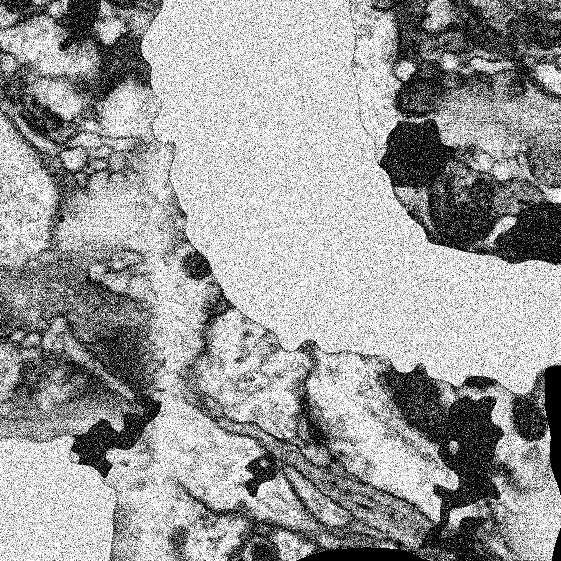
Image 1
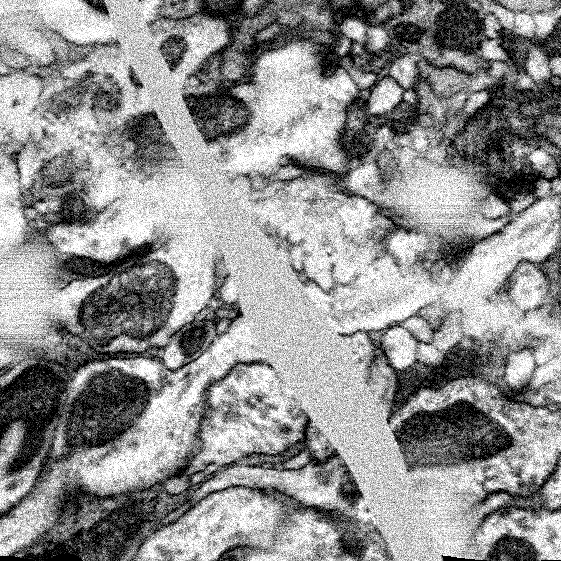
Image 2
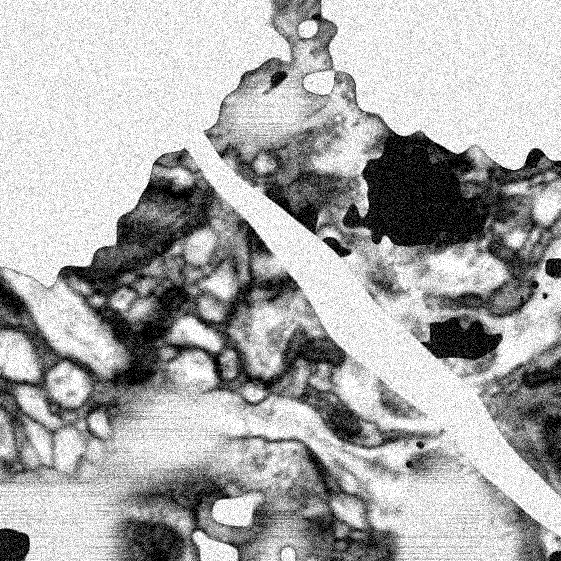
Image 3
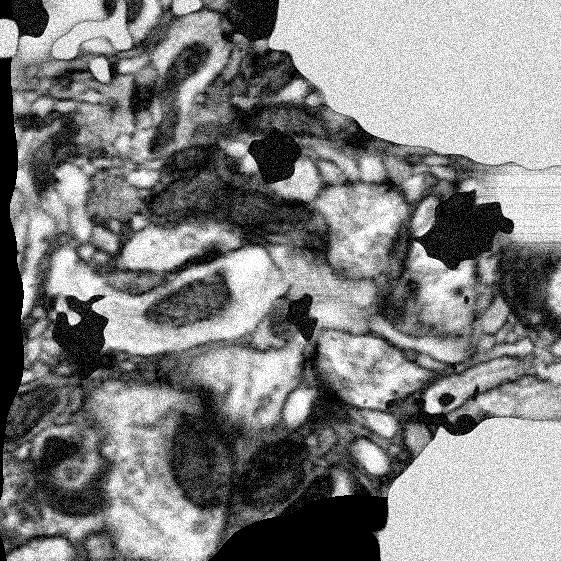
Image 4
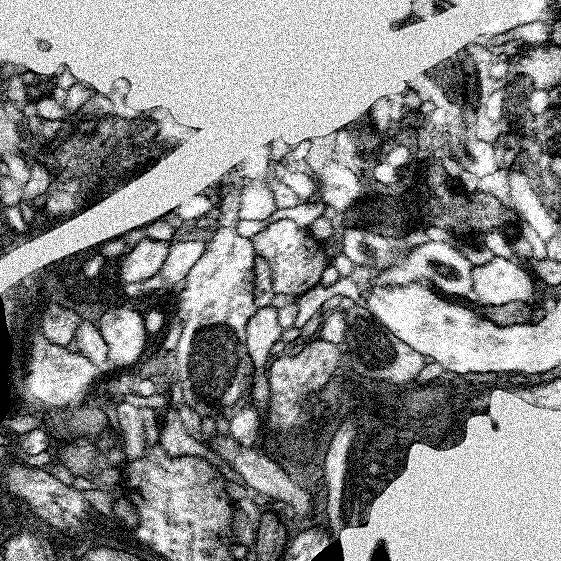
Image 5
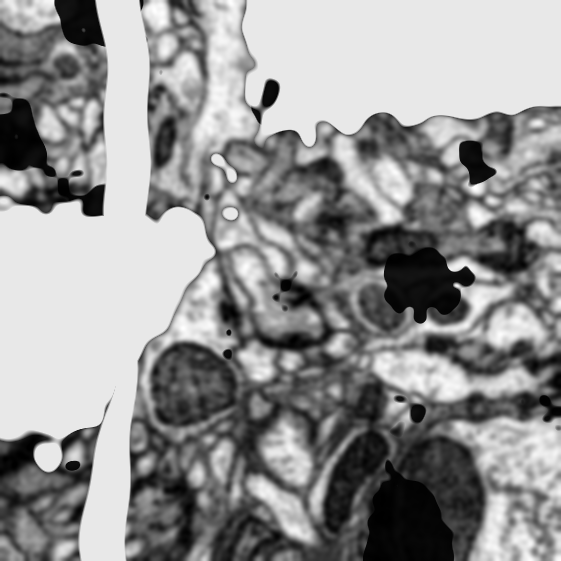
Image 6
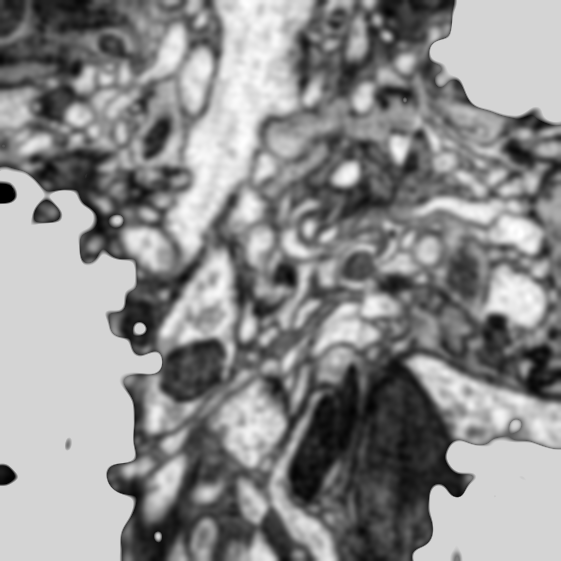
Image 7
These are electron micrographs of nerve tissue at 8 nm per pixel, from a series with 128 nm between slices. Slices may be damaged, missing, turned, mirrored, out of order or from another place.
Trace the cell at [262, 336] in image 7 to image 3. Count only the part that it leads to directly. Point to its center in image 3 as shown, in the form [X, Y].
[255, 392]

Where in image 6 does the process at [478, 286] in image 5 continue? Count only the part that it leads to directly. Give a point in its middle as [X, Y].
[508, 327]

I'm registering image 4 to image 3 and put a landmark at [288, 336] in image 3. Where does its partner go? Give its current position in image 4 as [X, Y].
[333, 229]

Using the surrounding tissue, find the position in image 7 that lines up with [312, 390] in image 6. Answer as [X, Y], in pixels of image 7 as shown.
[281, 354]

